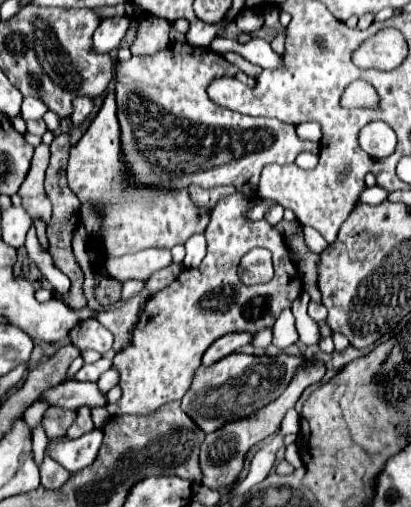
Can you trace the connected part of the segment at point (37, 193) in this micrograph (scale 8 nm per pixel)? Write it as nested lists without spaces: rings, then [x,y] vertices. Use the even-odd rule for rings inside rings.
[[[41,143],[39,147],[35,147],[31,169],[19,189],[19,195],[23,197],[23,205],[25,209],[29,209],[31,217],[41,217],[45,223],[49,223],[51,217],[51,201],[43,189],[47,165],[49,165],[49,147]]]

